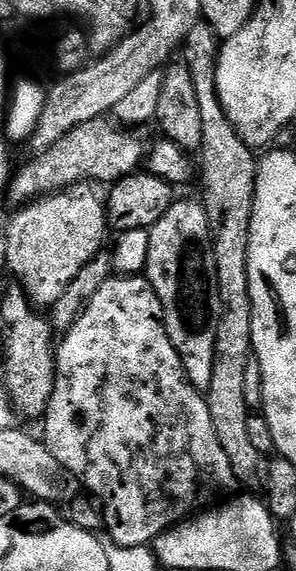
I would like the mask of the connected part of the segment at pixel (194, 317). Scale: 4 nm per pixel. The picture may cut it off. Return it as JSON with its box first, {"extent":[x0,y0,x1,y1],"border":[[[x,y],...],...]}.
{"extent":[146,201,224,392],"border":[[[173,201],[166,216],[150,227],[148,235],[150,256],[146,256],[146,277],[158,292],[158,300],[162,300],[170,344],[174,344],[174,352],[178,352],[194,388],[207,392],[210,378],[214,376],[214,340],[224,305],[220,299],[218,264],[203,202]]]}

